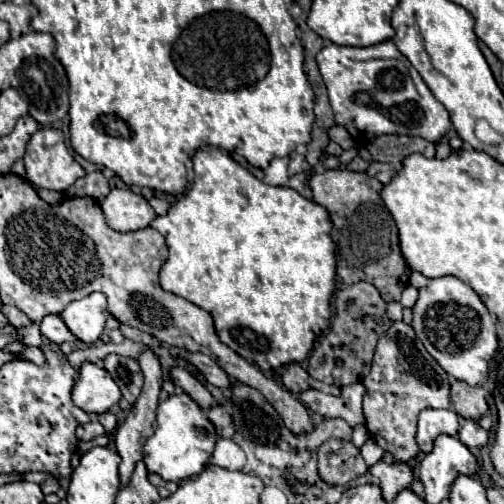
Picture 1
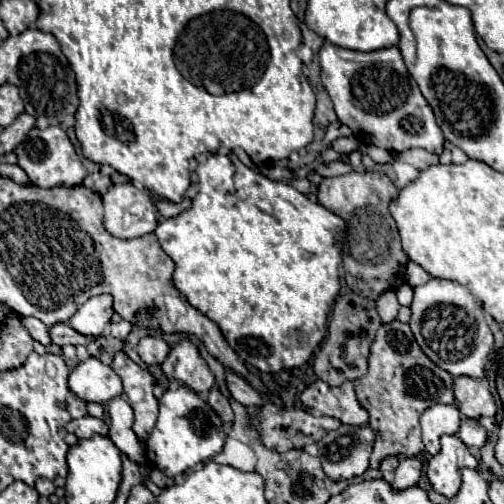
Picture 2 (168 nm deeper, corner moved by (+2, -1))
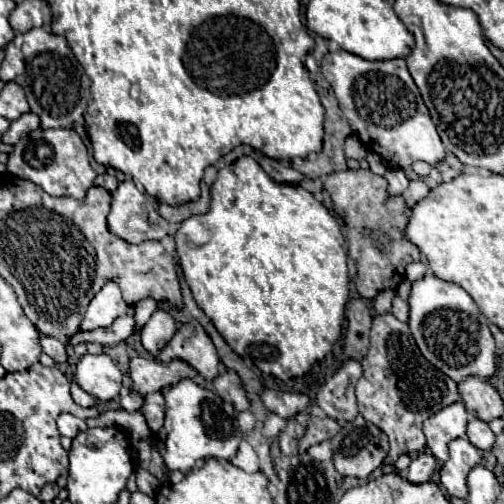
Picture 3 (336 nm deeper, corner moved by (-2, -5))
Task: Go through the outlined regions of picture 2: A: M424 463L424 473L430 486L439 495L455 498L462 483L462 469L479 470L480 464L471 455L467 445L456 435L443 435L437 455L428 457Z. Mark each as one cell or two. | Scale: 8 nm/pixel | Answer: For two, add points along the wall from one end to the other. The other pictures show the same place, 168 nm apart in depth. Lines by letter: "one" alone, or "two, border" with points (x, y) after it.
A: one

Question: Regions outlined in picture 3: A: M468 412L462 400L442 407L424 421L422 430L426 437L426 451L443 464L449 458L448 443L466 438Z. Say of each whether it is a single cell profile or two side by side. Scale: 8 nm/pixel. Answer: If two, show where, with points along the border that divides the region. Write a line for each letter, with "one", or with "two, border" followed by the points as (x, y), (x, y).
A: one

